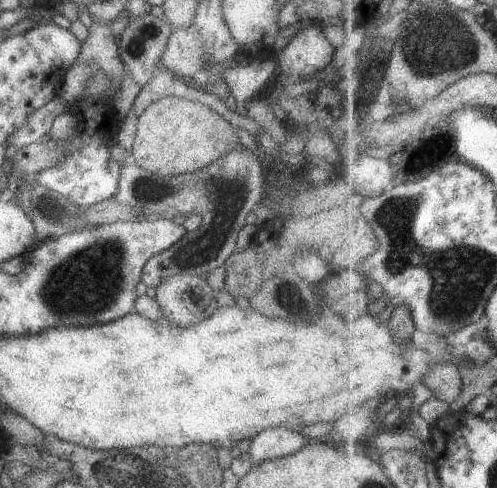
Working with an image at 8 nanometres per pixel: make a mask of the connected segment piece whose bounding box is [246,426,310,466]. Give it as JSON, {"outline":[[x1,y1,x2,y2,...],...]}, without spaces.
{"outline":[[273,426,257,432,250,441,246,456,251,460,252,466,255,466,271,458,281,458,297,452,310,440,301,431,289,430,285,426]]}

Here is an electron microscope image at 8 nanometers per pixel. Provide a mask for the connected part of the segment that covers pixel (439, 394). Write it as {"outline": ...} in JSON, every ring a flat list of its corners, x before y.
{"outline":[[453,362,435,364,431,372,423,376,421,383,428,386,430,395,449,403,457,400,463,390,463,377,459,367]]}

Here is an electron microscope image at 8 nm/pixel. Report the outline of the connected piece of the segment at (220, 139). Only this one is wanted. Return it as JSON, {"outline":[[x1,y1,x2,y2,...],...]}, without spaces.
{"outline":[[167,95,150,102,137,118,131,161,143,170,161,177,205,168,240,145,236,128,199,101]]}

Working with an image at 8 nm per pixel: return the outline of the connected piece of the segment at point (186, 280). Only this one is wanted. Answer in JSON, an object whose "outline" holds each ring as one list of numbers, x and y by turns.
{"outline":[[178,272,155,287,154,299,167,322,191,326,215,312,214,296,204,276]]}

